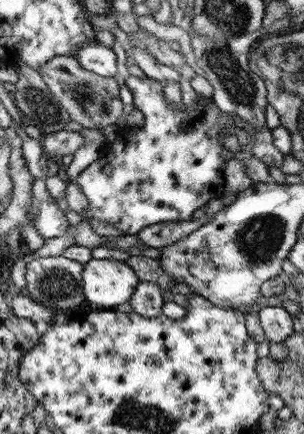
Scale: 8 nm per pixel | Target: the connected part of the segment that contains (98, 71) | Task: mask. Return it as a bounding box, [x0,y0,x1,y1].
[75,40,116,78]

